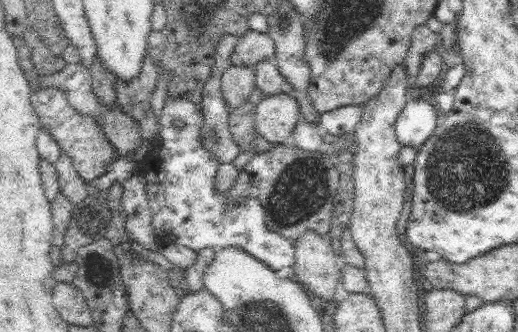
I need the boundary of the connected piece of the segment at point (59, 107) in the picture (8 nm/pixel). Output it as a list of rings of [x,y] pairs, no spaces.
[[[41,87],[41,91],[31,91],[29,103],[41,123],[41,127],[45,131],[49,131],[55,139],[55,143],[61,147],[63,153],[67,153],[71,157],[71,163],[77,171],[77,175],[93,185],[95,179],[99,179],[105,173],[105,165],[111,159],[111,155],[115,153],[111,141],[105,137],[105,133],[101,131],[101,127],[97,127],[97,121],[89,115],[79,115],[67,101],[67,93],[63,93],[57,87]]]

